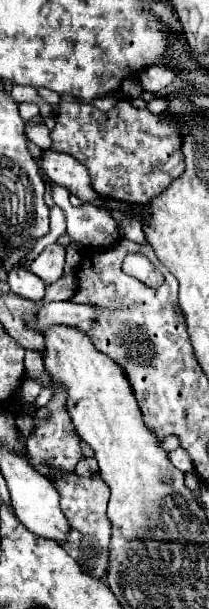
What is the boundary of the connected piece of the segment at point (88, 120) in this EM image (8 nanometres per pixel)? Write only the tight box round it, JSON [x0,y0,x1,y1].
[51,98,185,204]

